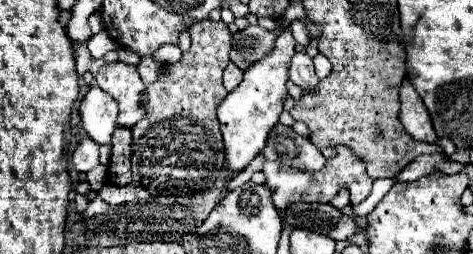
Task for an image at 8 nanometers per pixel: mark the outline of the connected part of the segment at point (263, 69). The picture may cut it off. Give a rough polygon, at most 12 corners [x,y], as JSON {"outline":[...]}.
{"outline":[[294,37],[244,71],[218,107],[226,177],[244,171],[282,113]]}

